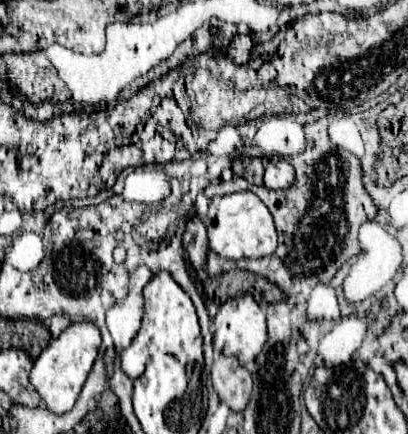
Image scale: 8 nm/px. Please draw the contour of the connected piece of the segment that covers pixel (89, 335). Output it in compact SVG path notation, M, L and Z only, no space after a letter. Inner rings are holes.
M74 322L56 340L52 340L48 348L36 358L30 372L30 384L36 388L36 392L44 400L44 406L50 412L64 414L74 406L88 378L88 372L96 360L98 348L100 348L100 330L90 322Z

